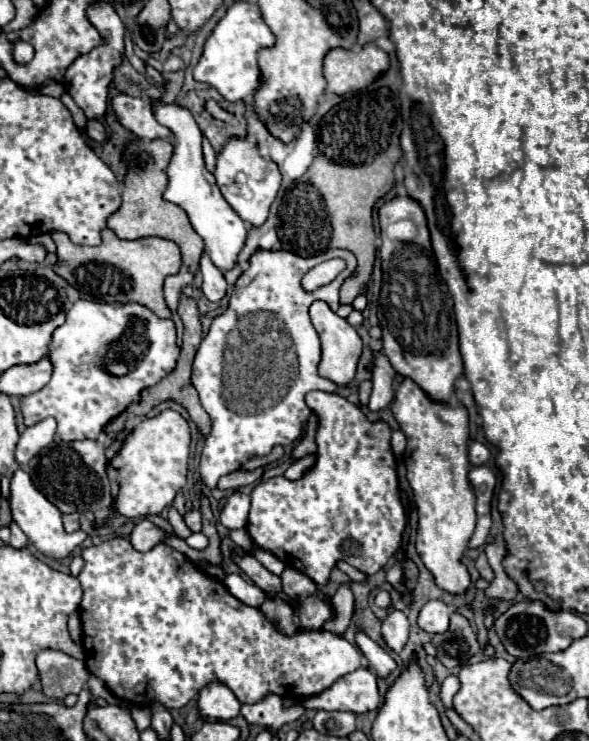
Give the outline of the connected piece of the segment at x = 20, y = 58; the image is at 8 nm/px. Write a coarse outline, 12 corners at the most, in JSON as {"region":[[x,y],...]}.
{"region":[[25,41],[13,45],[13,61],[25,65],[33,59],[33,47]]}

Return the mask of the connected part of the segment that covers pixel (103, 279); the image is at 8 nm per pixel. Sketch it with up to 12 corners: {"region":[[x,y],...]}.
{"region":[[51,233],[55,273],[107,303],[143,303],[169,319],[163,281],[181,267],[169,239],[97,247]]}

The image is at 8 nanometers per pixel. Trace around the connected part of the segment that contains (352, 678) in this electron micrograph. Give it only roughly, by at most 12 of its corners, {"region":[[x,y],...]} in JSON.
{"region":[[363,665],[319,695],[295,701],[303,709],[377,709],[375,673]]}

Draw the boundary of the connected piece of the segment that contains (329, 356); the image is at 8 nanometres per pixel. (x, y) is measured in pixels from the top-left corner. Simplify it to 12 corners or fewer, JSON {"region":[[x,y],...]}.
{"region":[[327,303],[309,309],[323,349],[319,375],[349,385],[361,337]]}

